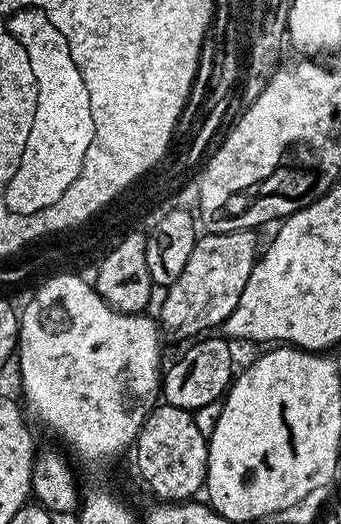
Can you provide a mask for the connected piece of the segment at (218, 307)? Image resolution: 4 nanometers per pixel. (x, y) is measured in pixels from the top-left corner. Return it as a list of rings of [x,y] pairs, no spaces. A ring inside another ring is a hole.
[[[251,230],[235,232],[202,233],[197,239],[191,256],[183,267],[179,280],[165,291],[159,313],[159,329],[166,339],[185,338],[193,340],[204,335],[212,326],[220,327],[235,312],[243,288],[247,288],[247,276],[251,276],[253,265],[259,257],[258,235]]]

